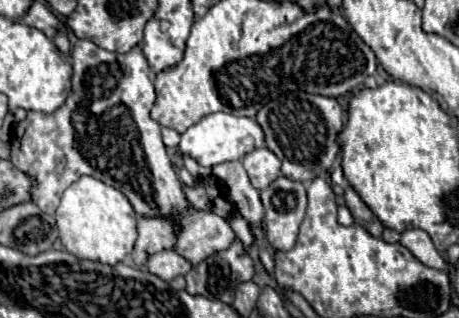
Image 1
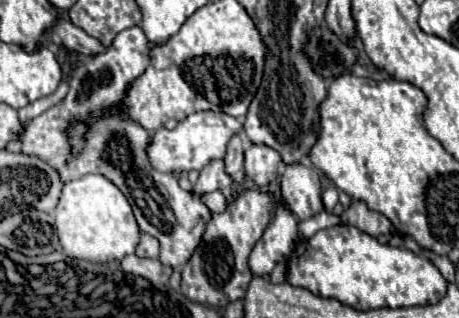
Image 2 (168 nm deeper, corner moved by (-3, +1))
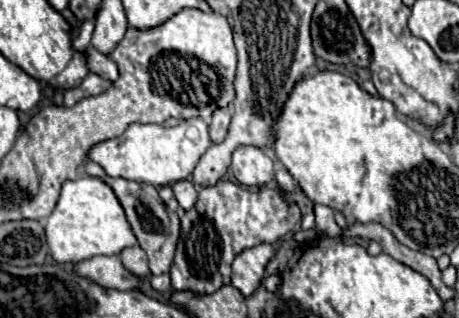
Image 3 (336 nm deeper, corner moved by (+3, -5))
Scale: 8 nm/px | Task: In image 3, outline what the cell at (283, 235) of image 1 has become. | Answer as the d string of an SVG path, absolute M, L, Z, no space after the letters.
M260 244L238 254L236 260L232 262L232 276L234 276L232 284L242 294L252 294L260 284L262 274L274 254L276 254L274 244Z

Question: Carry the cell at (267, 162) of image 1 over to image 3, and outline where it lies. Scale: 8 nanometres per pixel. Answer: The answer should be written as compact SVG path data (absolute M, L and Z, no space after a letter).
M240 146L232 154L230 170L244 186L264 186L274 178L270 156L256 146Z

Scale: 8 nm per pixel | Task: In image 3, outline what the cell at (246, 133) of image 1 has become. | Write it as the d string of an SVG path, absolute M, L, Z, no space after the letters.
M190 118L172 128L156 124L132 124L122 136L96 144L88 158L98 162L112 178L122 176L134 182L148 182L152 186L172 186L192 176L196 162L210 146L212 140L208 136L208 124L202 118Z

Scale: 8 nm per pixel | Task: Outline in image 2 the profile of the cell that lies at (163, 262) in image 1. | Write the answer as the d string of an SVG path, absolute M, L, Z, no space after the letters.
M136 254L124 256L120 260L120 268L126 274L132 276L142 276L146 280L150 280L152 284L168 284L168 278L172 274L170 266L164 266L160 260L152 260L152 258L138 258Z

